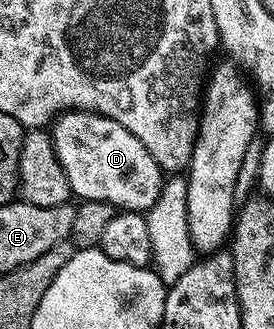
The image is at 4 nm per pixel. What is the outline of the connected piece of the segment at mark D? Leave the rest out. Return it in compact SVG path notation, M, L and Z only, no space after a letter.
M64 111L50 125L50 136L58 163L66 173L73 194L86 201L97 201L100 197L108 197L106 203L116 206L120 211L146 211L158 199L160 188L166 177L159 163L142 147L122 123L104 117L101 113L86 113L83 111Z

